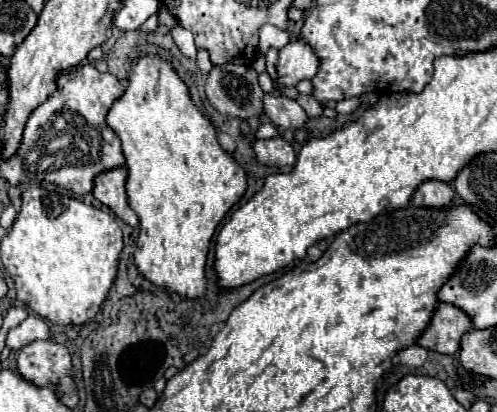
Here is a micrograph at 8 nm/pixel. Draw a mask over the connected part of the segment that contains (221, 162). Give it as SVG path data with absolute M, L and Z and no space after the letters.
M142 55L132 63L126 91L110 107L106 125L120 137L122 153L126 157L126 195L140 219L140 235L134 251L140 273L168 291L178 291L182 297L192 299L204 295L204 263L210 239L226 211L238 203L246 191L244 169L220 147L216 129L194 105L188 85L178 77L172 63L162 57Z

